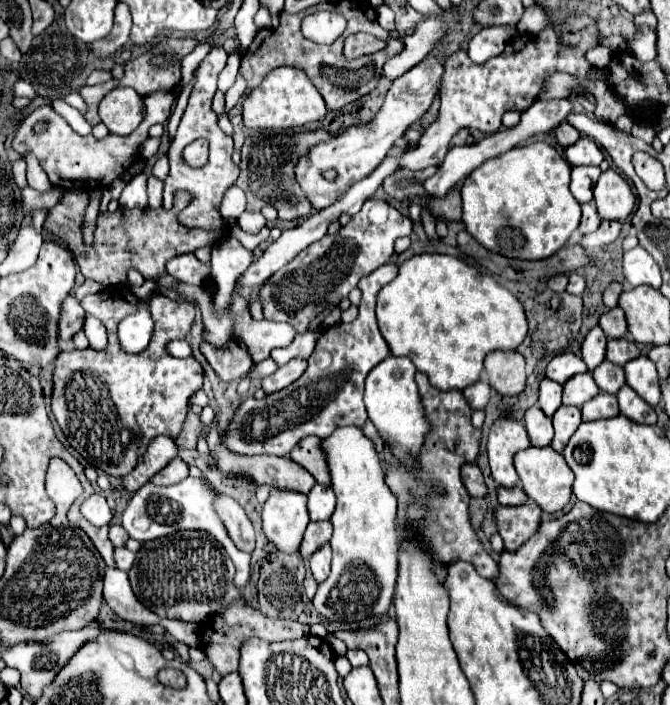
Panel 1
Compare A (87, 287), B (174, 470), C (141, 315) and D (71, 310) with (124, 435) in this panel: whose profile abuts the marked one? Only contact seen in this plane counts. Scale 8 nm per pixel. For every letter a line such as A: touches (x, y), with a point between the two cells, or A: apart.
A: touches (92, 293)
B: apart
C: touches (127, 316)
D: touches (83, 308)

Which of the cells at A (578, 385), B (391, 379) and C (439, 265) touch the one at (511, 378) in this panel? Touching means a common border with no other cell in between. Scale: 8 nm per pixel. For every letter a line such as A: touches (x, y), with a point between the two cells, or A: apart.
A: apart
B: apart
C: touches (490, 352)

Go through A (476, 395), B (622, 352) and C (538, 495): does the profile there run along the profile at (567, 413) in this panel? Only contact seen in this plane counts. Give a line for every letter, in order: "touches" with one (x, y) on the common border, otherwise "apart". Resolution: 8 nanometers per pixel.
A: apart
B: apart
C: touches (555, 450)

